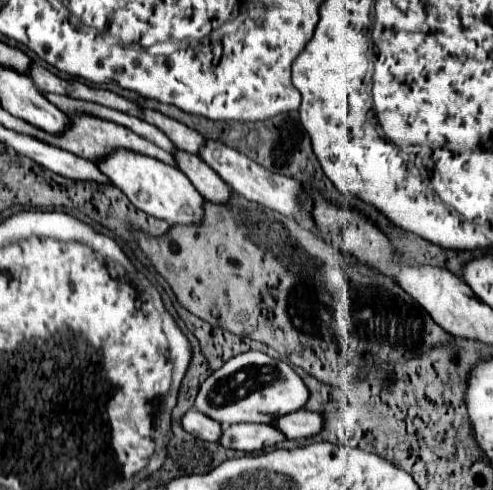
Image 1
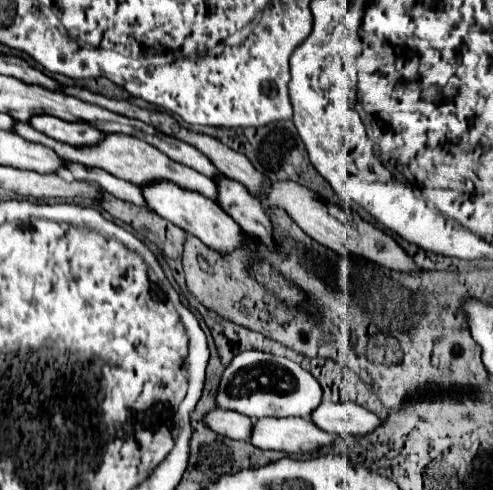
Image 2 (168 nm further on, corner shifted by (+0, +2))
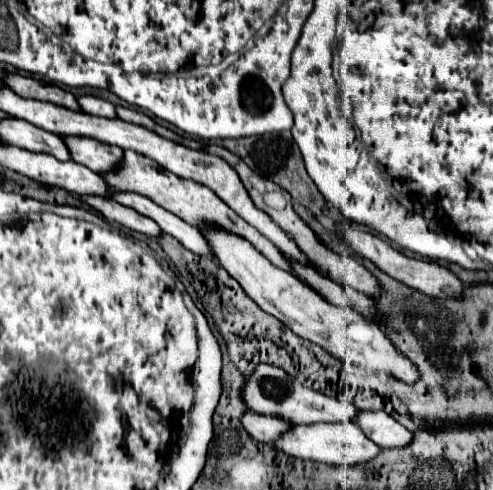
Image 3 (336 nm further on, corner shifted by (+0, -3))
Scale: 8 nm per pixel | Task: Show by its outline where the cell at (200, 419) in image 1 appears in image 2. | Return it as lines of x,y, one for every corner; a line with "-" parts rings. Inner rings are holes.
219,408
205,414
203,422
207,422
207,428
211,428
213,432
219,432
221,436
227,436
231,440
249,440
251,426
253,426
251,418
239,412
219,410

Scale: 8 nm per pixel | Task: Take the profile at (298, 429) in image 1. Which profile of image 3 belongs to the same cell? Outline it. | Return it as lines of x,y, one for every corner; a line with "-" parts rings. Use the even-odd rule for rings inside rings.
361,411
357,423
361,431
383,449
401,449
413,441
413,433
385,411

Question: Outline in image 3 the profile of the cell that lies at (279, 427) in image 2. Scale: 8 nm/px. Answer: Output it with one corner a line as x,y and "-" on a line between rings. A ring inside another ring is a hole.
313,423
313,425
297,425
289,433
285,433
279,441
275,441
275,447
287,455
299,457
299,459
311,459
319,463
329,465
341,465
351,467
357,463
367,463
375,459
383,449
375,445
355,423

